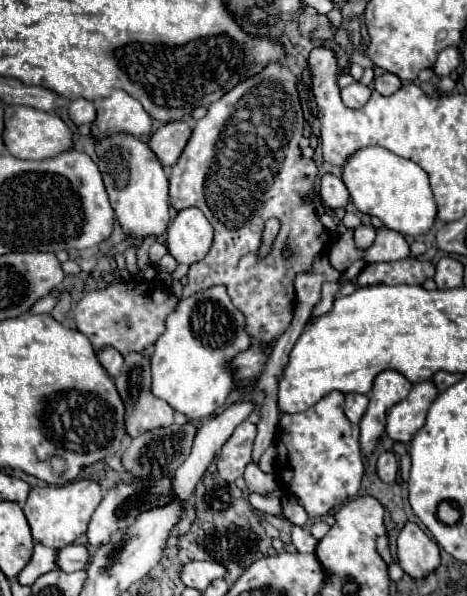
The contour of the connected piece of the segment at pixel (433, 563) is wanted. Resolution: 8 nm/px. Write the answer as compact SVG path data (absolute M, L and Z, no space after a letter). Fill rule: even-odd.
M407 523L397 537L397 559L407 575L425 579L439 567L441 553L437 543L417 523Z

